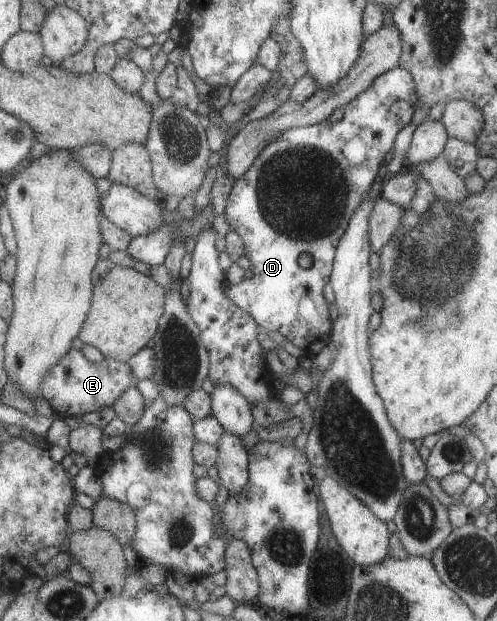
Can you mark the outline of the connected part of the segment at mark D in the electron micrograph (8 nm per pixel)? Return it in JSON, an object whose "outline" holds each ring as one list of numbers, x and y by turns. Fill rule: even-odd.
{"outline":[[396,66,394,69,388,70,376,77,376,79,373,79,362,93,359,93,352,101,346,102,342,107,343,116,339,121,330,122,328,120,322,120,311,126,288,128,278,133,275,138,272,138,260,150,257,158,253,159,252,165,250,165,238,179,235,179,232,184,225,205,225,218,229,223,229,229,235,231,241,237,244,246,243,255,248,258,250,264,249,269,252,272,252,276,247,280,241,280,234,286,225,282,225,294,234,305,237,305,242,311,245,311,250,317,253,317,257,325,264,327,267,332,276,331,276,333,280,333,282,337,285,337,286,341,290,341,296,347,300,347,303,361,316,355,316,353,320,353,320,349,329,342,333,321,330,320,330,316,328,316,329,303,326,302,326,299,322,296,322,287,329,281,338,240,346,229,349,217,353,214,360,200,367,194,369,187,374,183,376,173,378,173,378,167,383,163,386,153,393,148,397,133,406,124,410,123,410,117,412,117,412,113,414,113,416,107,417,93,415,92,415,83,413,82,412,76,407,71],[302,253,306,253,306,255,310,255,312,258,310,267,306,269,298,265,298,255,302,255]]}

